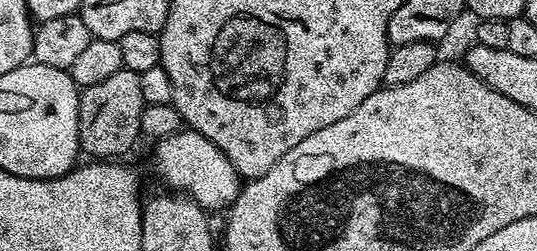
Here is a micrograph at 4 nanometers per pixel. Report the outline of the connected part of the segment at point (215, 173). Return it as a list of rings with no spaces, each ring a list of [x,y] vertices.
[[[183,130],[168,138],[157,141],[154,148],[154,168],[167,189],[189,196],[204,209],[229,209],[240,191],[238,171],[224,158],[215,144],[208,142],[204,134],[193,130]]]

